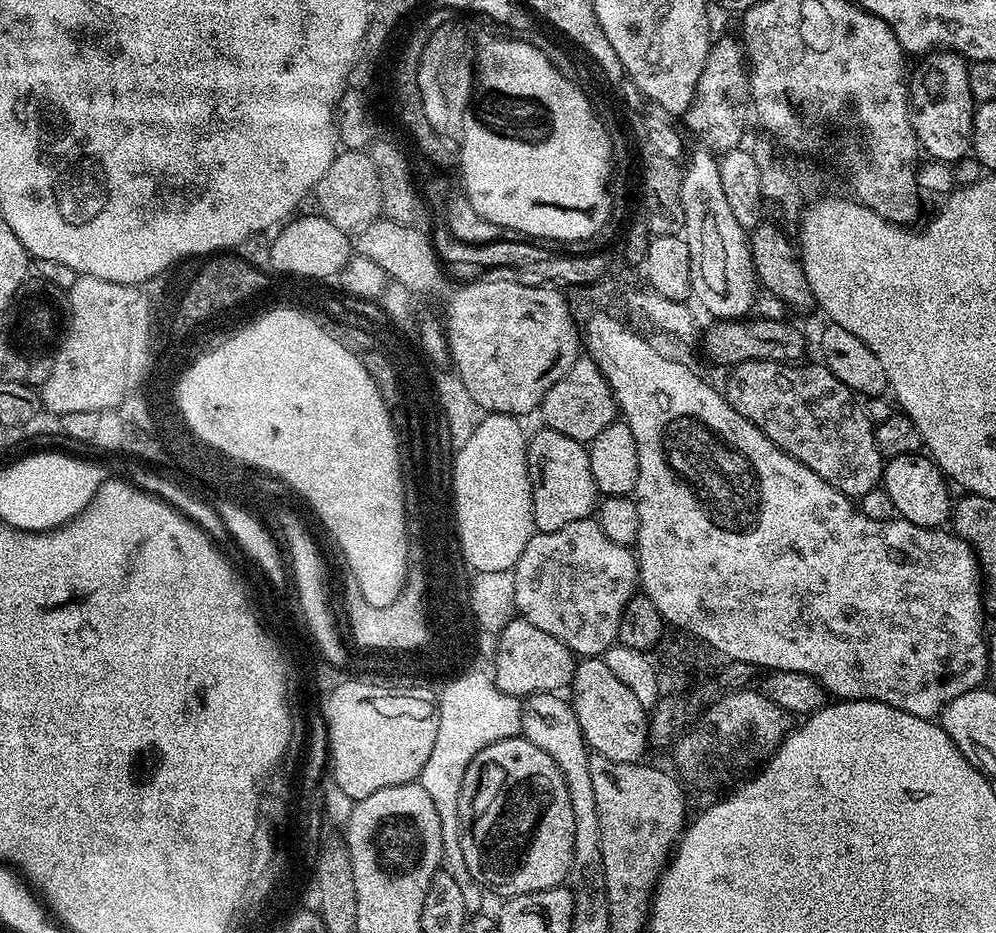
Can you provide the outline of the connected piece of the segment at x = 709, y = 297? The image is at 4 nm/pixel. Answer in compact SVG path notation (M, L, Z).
M696 146L690 156L691 152L687 157L688 165L685 163L682 168L681 200L685 215L682 235L690 250L693 297L714 316L713 319L743 319L755 307L758 291L756 271L748 249L749 233L734 218L722 190L720 160L703 146Z

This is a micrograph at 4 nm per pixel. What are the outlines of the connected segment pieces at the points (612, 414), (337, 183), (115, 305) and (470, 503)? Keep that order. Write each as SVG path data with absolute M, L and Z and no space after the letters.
M577 358L574 366L546 390L538 409L538 416L544 419L544 428L554 430L558 434L566 434L566 438L574 438L582 445L587 445L606 426L614 423L618 416L616 397L613 396L608 380L600 373L600 367L590 358Z
M376 143L365 148L345 149L330 164L330 169L321 173L322 178L314 182L311 195L316 200L321 215L340 226L360 226L368 222L378 206L380 206L380 184L378 180L384 178L380 172L380 164L376 164Z
M79 275L73 286L70 288L68 293L68 304L69 304L69 324L68 332L64 336L63 342L56 350L54 357L54 367L51 377L49 377L46 384L41 389L41 405L46 412L50 412L53 416L58 417L62 414L70 414L75 411L90 410L91 412L106 412L118 405L125 399L125 393L128 388L138 380L140 372L144 370L144 362L146 362L146 343L145 343L145 329L147 327L147 314L148 310L152 306L151 301L148 301L144 290L137 285L120 284L110 282L108 279L94 278L93 276L81 276Z
M487 413L475 423L455 451L451 465L450 492L452 516L458 532L461 559L472 570L482 573L511 571L517 564L527 542L535 533L533 522L532 480L529 478L528 434L517 417Z

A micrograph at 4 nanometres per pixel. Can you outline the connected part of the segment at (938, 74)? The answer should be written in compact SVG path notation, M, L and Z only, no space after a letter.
M947 50L929 52L917 64L908 81L908 113L914 134L933 161L951 166L972 150L976 104L968 89L968 64L963 56Z

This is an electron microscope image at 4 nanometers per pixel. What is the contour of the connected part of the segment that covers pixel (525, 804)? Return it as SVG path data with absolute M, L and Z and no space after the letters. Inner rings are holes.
M523 734L486 746L466 766L458 822L466 870L481 889L507 898L559 888L569 879L574 854L570 794L554 758Z

